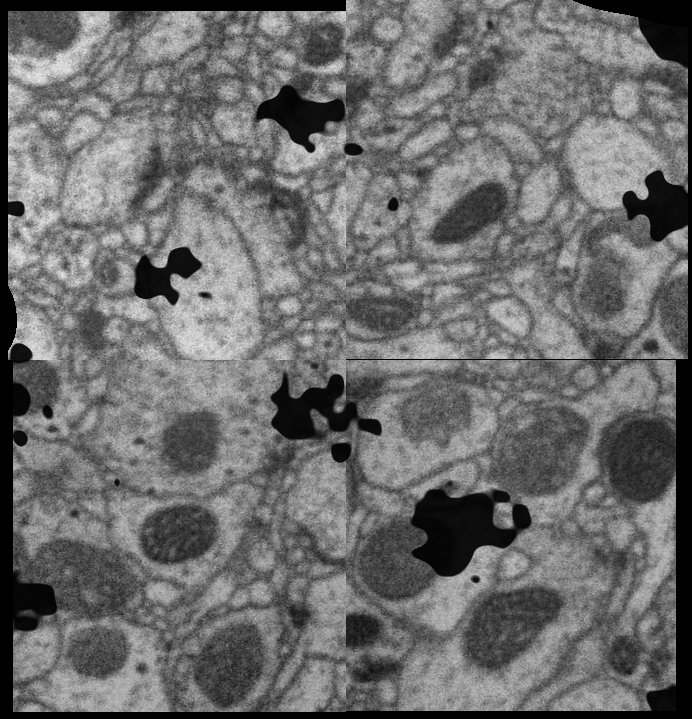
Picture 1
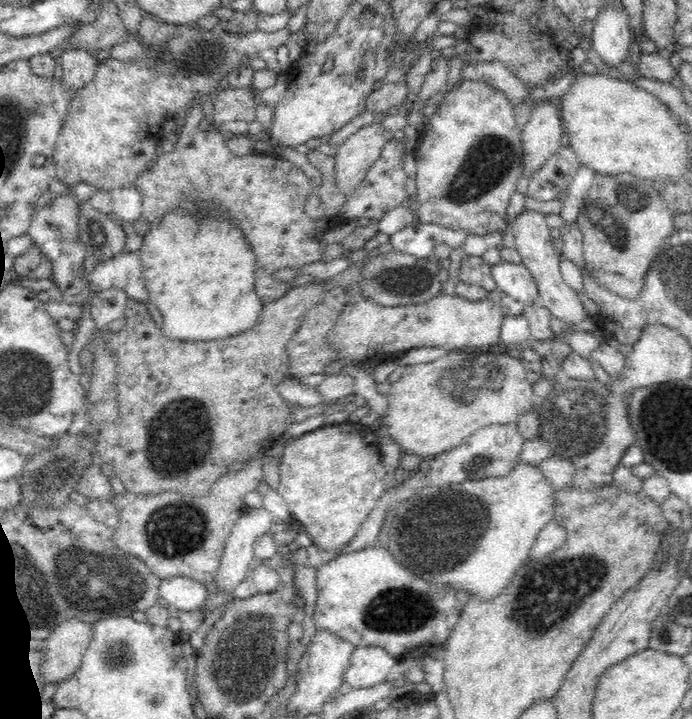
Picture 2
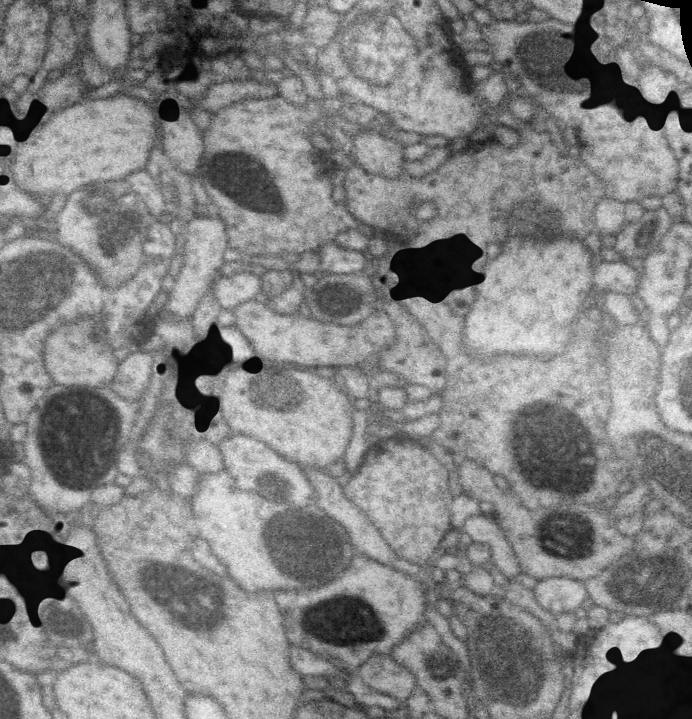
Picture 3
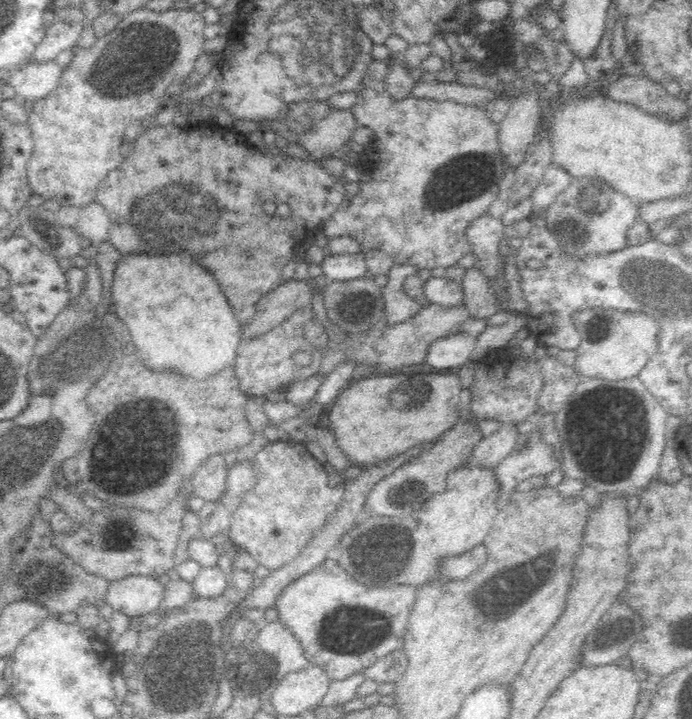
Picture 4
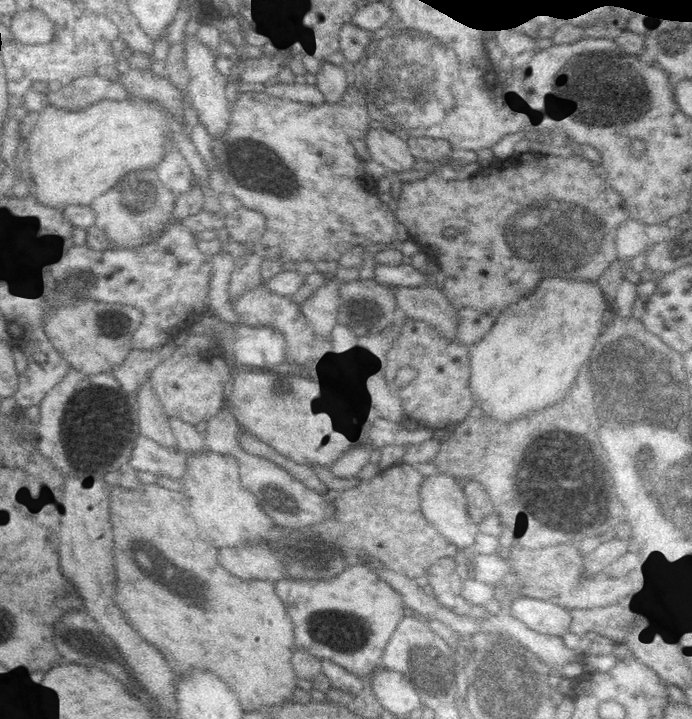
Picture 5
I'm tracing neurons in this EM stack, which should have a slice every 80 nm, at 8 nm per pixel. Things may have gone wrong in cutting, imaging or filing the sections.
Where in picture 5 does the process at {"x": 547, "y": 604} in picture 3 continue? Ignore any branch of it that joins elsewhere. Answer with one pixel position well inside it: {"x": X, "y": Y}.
{"x": 545, "y": 617}

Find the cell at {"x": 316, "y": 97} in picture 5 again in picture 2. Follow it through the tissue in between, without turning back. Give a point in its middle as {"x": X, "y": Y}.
{"x": 496, "y": 73}

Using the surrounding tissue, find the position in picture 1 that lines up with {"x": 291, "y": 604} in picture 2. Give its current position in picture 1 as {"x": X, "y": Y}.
{"x": 281, "y": 616}

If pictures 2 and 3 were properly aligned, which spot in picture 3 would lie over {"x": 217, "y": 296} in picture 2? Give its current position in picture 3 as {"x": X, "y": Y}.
{"x": 514, "y": 302}

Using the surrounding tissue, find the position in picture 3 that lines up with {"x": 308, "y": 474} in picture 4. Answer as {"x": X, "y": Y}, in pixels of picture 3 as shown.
{"x": 374, "y": 470}

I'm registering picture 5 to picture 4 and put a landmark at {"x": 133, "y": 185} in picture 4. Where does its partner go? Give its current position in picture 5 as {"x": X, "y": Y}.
{"x": 593, "y": 206}

